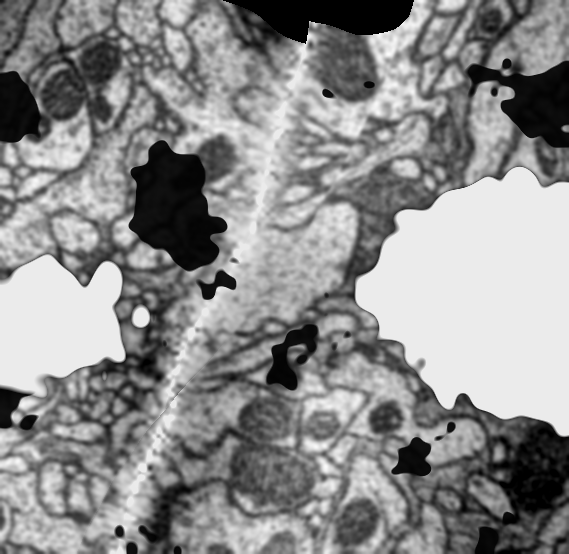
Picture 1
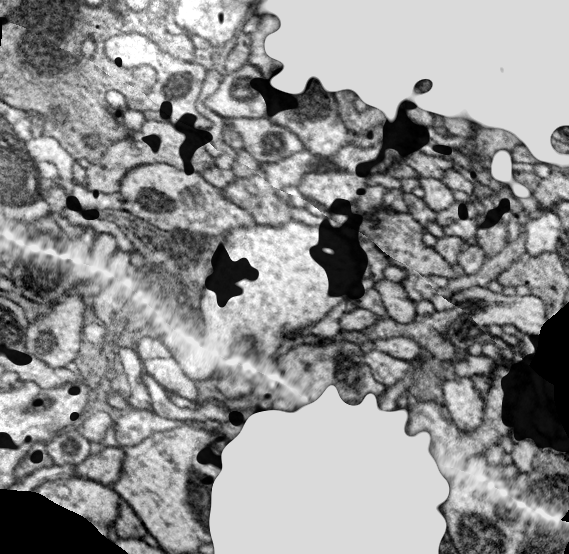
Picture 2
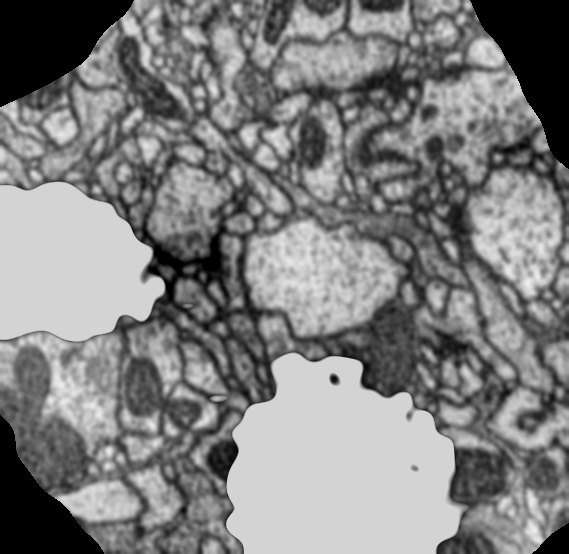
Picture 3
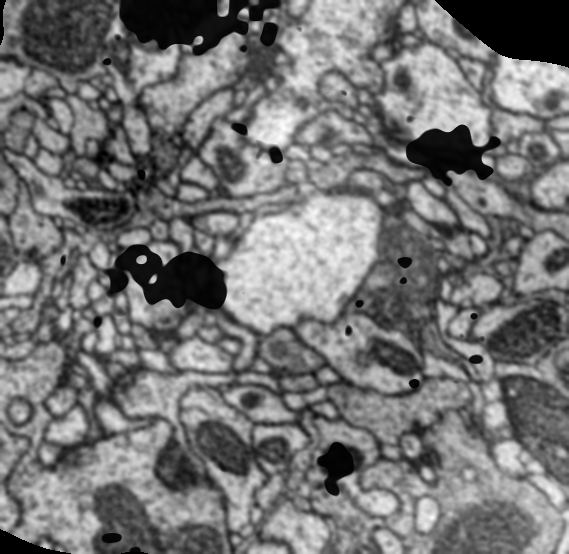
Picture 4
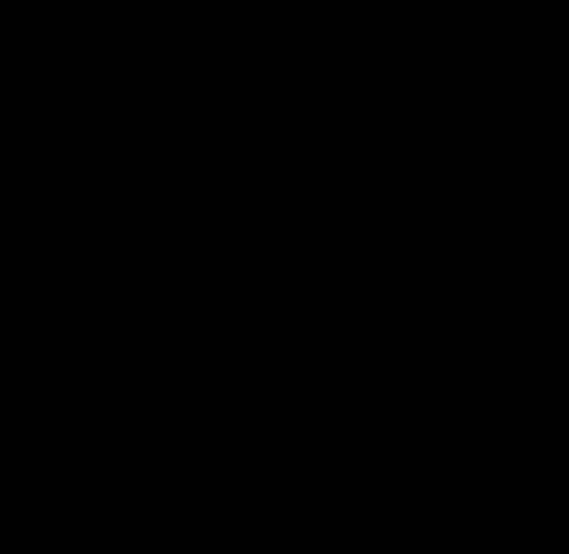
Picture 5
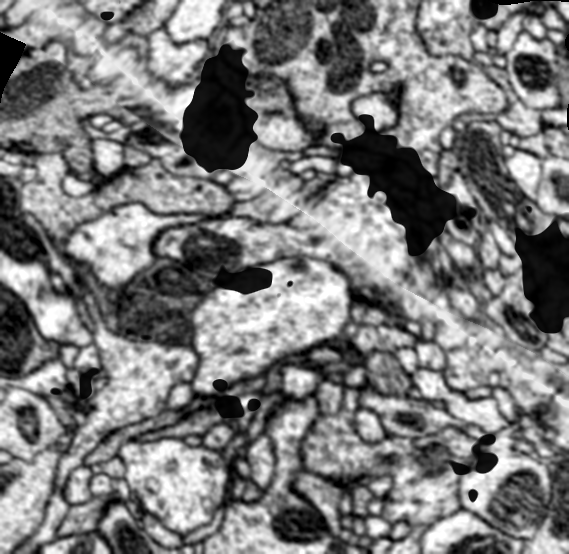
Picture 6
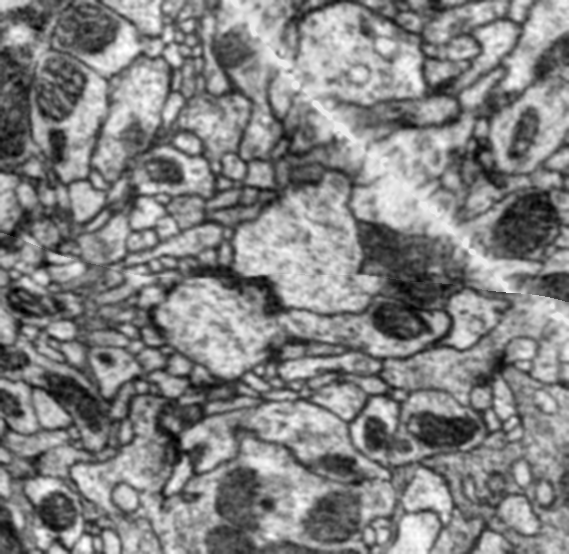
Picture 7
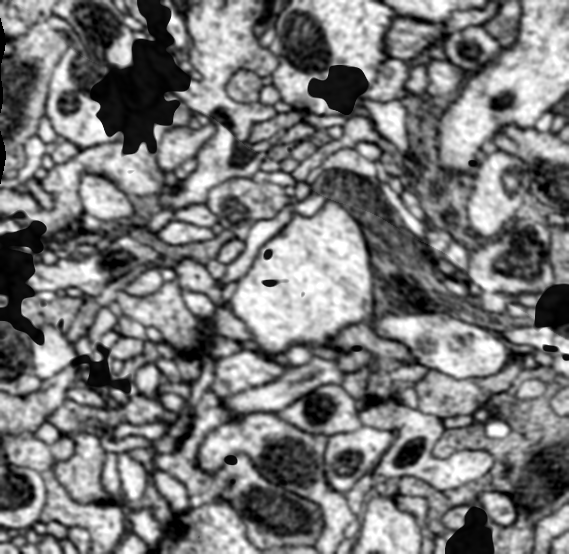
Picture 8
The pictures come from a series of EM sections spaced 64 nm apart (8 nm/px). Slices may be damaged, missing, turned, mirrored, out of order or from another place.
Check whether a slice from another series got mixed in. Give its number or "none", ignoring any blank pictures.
none

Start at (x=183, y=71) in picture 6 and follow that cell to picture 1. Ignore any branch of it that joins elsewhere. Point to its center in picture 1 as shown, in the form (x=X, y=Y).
(x=373, y=503)

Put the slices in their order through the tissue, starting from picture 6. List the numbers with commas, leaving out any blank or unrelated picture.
6, 7, 3, 4, 2, 8, 1

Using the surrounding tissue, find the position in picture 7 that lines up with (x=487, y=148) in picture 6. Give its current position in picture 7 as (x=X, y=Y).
(x=93, y=431)

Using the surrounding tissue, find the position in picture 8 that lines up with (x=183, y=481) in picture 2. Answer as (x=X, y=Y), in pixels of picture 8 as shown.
(x=327, y=50)

